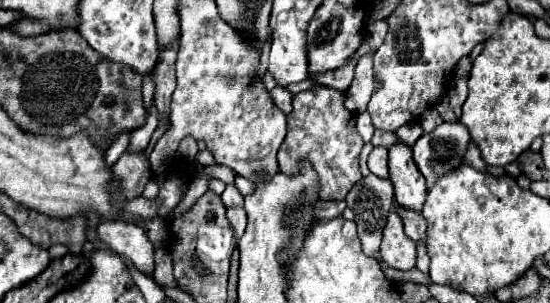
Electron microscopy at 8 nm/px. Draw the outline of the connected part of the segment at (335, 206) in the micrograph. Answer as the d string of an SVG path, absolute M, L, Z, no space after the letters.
M318 201L318 203L314 203L316 219L334 219L334 217L342 215L344 209L346 209L344 201Z

